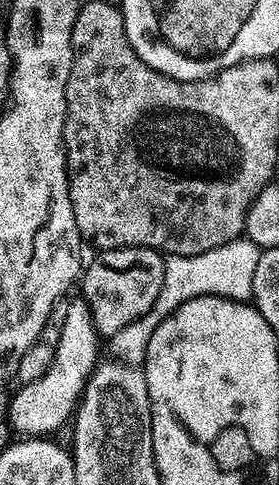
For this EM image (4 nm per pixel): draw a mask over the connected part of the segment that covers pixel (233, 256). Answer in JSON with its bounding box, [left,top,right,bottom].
[106,237,261,365]

